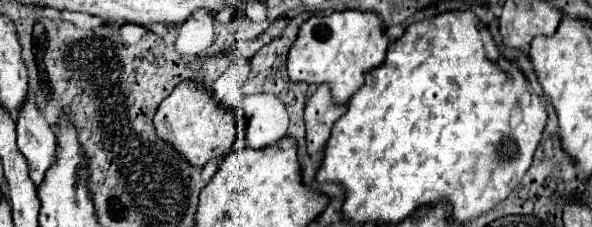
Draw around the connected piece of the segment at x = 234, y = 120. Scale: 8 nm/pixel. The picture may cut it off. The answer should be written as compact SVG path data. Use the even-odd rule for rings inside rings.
M193 81L179 83L173 93L159 105L153 127L159 139L173 145L173 151L179 153L191 167L205 167L215 157L225 157L233 143L237 141L241 129L241 113L229 113L213 103L211 91L197 91Z

